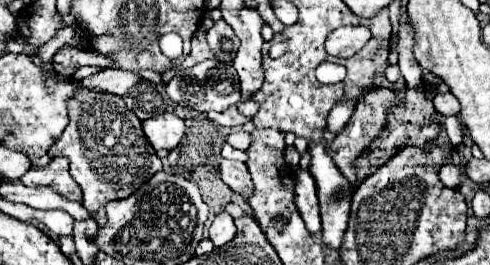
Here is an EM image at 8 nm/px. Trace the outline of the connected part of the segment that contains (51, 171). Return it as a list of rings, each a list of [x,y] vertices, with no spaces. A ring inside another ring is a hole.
[[[53,158],[45,168],[29,168],[21,182],[25,186],[51,186],[69,200],[81,202],[81,188],[69,174],[67,158]]]

